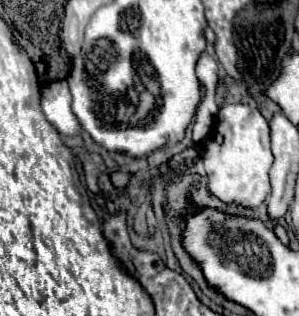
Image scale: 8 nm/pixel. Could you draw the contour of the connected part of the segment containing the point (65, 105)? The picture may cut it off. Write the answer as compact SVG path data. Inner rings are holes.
M53 81L41 87L41 107L49 123L57 127L63 135L81 133L81 125L77 123L71 111L71 93L67 81Z

